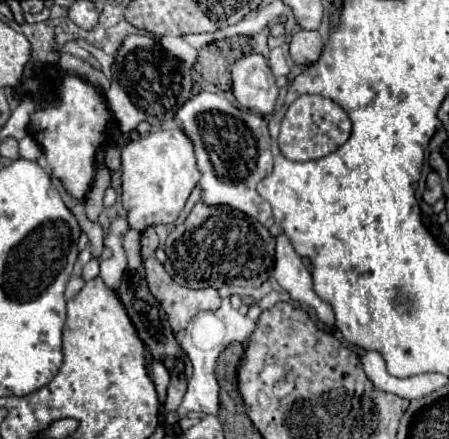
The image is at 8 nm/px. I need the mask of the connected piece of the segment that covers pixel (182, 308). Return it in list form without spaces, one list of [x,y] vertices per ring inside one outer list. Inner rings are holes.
[[[146,227],[142,231],[142,239],[140,239],[140,253],[144,257],[144,269],[146,269],[146,281],[148,281],[148,289],[150,293],[158,299],[160,307],[164,309],[166,317],[168,317],[168,323],[172,325],[172,331],[184,331],[186,325],[190,323],[190,319],[200,313],[200,311],[216,311],[220,307],[220,295],[216,289],[188,289],[188,287],[180,287],[176,285],[170,275],[164,271],[162,263],[156,259],[154,251],[156,251],[156,245],[158,245],[158,235],[154,231],[154,227]]]

